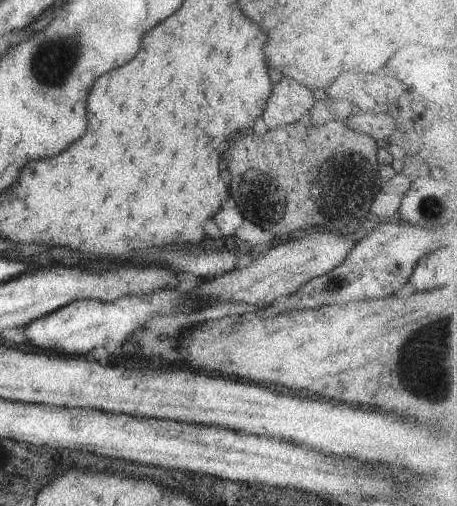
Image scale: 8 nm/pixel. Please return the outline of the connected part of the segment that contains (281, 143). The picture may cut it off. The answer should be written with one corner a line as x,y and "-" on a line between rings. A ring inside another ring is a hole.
327,122
319,127
309,126
308,128
301,126
297,123
286,124
284,126
276,126
276,128
271,128
267,130
265,134
258,135
252,130
249,130
250,134
241,132
238,137
232,142
232,146
222,153
222,157
226,162
227,171
231,176
230,184
228,184
228,192
232,194
236,206
240,210
246,212
246,216
250,216
252,222
256,222
260,228
264,226
270,226
268,230
272,232
272,236
280,236
280,232
284,232
284,236
300,236
300,232
304,232
304,228
308,226
322,226
326,230
340,230
344,228
352,218
362,218
364,214
368,214
368,208
374,200
374,196
378,194
378,191
382,189
382,180
378,175
378,168
380,163
377,161
377,142
371,139
367,134
359,133
358,131
348,128
346,124
340,126
338,122

